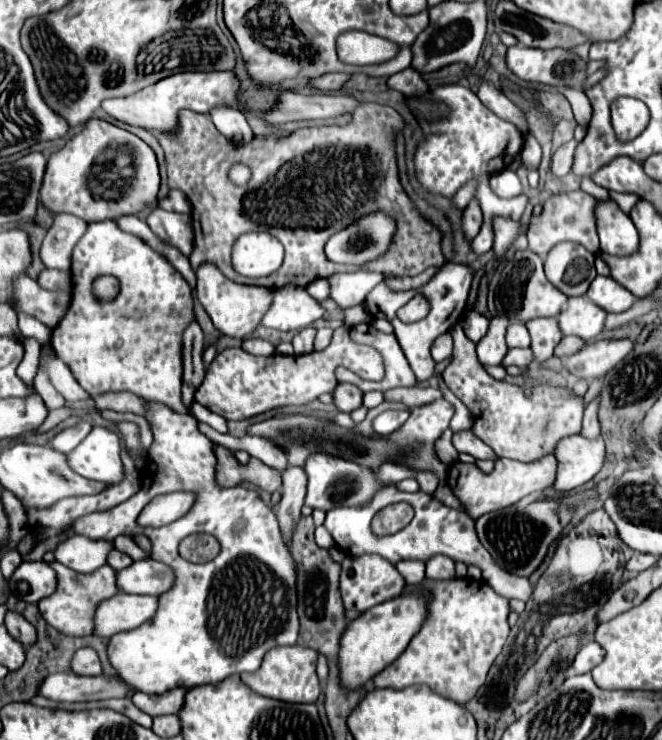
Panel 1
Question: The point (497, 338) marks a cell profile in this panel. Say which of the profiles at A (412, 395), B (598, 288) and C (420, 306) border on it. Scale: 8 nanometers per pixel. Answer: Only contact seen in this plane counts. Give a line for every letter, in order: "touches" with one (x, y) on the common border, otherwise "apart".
A: apart
B: apart
C: apart

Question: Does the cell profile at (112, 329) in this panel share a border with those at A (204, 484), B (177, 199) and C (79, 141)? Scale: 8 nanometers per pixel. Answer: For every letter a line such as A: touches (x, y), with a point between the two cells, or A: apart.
A: touches (167, 406)
B: apart
C: touches (101, 220)

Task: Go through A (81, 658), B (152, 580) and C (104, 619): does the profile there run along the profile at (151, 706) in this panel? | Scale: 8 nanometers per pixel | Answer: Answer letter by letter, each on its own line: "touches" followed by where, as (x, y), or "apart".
A: apart
B: apart
C: apart

